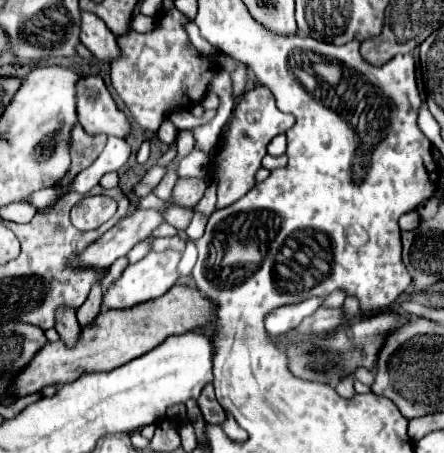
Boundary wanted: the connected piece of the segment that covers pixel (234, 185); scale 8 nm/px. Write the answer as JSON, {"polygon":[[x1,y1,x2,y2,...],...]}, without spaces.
{"polygon":[[255,82,255,86,235,104,233,120,229,126,227,144,221,150,221,164,219,164,219,184,217,184,217,208,231,206,239,198,243,198,255,186,255,174,261,168,261,160,267,154,267,144,277,136,287,132,295,124,295,116,283,114,275,106,273,92]]}

